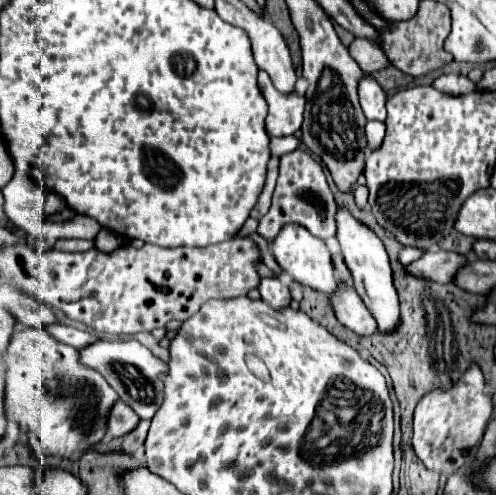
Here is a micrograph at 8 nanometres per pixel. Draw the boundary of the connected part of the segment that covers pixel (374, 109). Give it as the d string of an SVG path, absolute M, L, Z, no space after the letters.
M365 74L361 78L361 84L357 86L357 94L359 94L359 104L361 110L365 114L367 120L385 120L387 112L385 112L385 92L381 90L381 86L375 82L373 76Z

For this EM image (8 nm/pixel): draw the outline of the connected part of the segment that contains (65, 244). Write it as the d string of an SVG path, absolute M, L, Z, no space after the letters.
M69 238L69 240L57 240L53 244L53 248L57 250L65 250L65 252L85 252L93 248L91 240L77 240L77 238Z

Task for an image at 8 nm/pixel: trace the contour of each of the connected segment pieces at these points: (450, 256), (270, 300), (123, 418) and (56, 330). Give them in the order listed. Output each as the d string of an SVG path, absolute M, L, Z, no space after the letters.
M425 252L419 260L411 262L407 268L413 276L423 276L427 280L437 282L453 282L453 272L461 268L461 264L467 264L467 258L459 252Z
M273 274L269 278L261 278L259 284L259 294L261 298L271 306L271 308L283 308L289 306L291 296L289 296L289 288L287 284L283 284L285 280L281 278L281 274Z
M117 402L113 404L113 408L109 410L109 416L107 416L107 432L111 436L121 436L121 434L127 434L135 428L135 424L139 422L139 416L125 404L125 402Z
M55 324L53 328L49 326L49 332L53 334L55 340L61 340L63 344L69 344L73 348L85 348L87 344L91 344L91 342L97 340L95 334L89 334L89 332L71 328L71 326L61 326L61 324Z

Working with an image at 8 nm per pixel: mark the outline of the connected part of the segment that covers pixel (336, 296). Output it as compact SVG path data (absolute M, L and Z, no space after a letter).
M339 282L339 286L331 294L327 294L327 304L331 306L337 320L345 328L349 328L361 336L367 336L377 328L373 314L369 312L369 308L365 308L365 304L357 296L355 288L347 282Z

